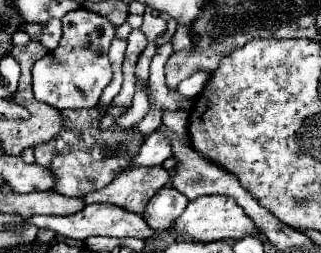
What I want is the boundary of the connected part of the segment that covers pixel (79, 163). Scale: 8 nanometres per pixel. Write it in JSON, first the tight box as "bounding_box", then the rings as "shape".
{"bounding_box":[35,105,143,197],"shape":[[[107,105],[105,109],[101,107],[93,107],[91,111],[59,111],[61,113],[61,131],[47,143],[41,143],[39,147],[35,147],[35,163],[47,167],[53,171],[55,175],[55,187],[53,191],[67,195],[67,197],[83,197],[87,193],[93,193],[95,189],[105,187],[107,183],[111,183],[121,171],[125,171],[131,163],[131,155],[135,155],[135,151],[139,151],[139,147],[143,145],[143,135],[137,133],[135,129],[123,129],[117,123],[113,123],[107,131],[101,131],[101,117],[107,115],[111,105]]]}

